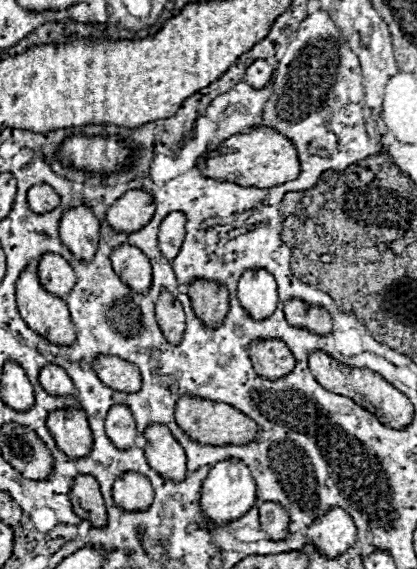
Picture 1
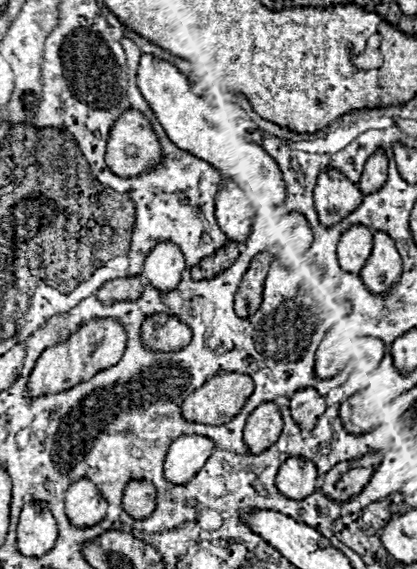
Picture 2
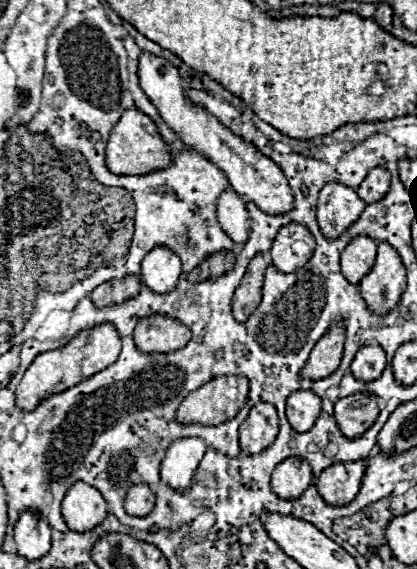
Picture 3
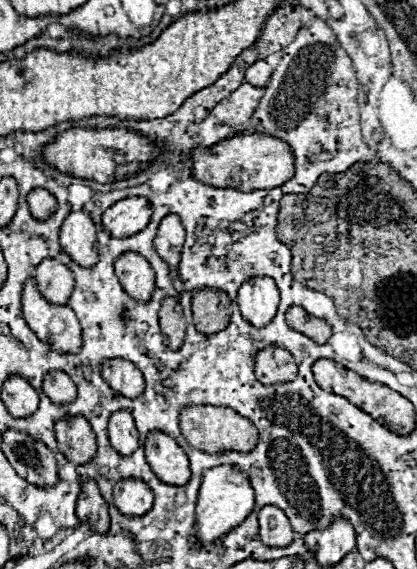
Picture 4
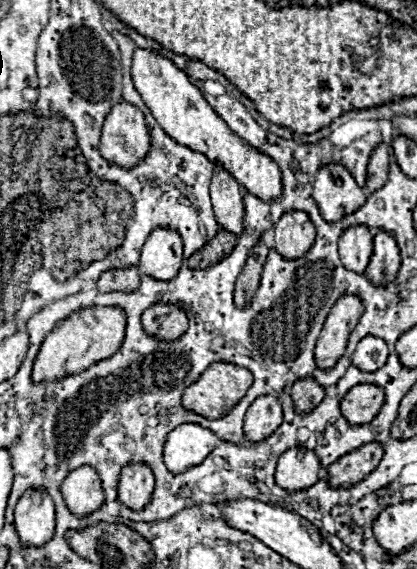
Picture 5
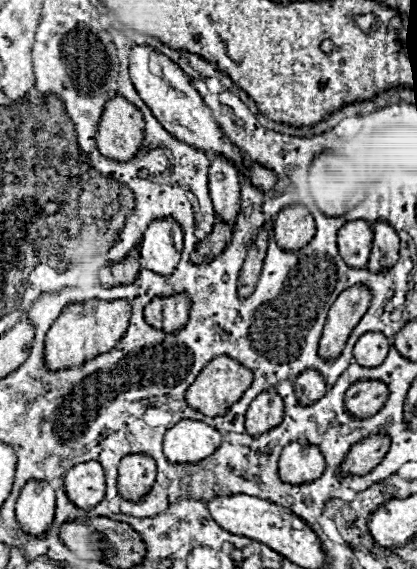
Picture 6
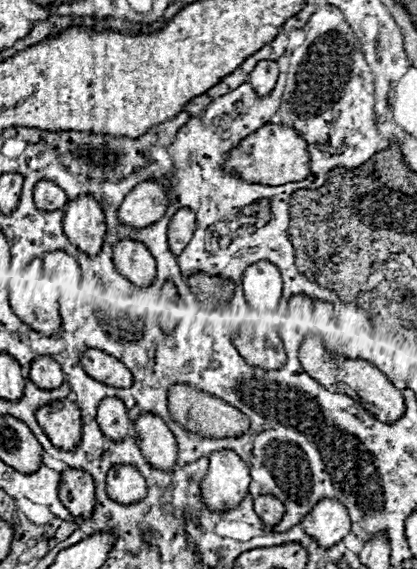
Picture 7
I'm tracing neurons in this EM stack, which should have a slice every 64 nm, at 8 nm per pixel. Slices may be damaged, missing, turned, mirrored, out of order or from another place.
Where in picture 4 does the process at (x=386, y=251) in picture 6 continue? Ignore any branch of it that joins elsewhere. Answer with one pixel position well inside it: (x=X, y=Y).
(x=55, y=327)

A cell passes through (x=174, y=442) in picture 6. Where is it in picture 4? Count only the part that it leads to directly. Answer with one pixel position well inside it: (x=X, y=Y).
(x=225, y=497)

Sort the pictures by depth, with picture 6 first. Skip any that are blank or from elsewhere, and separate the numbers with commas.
6, 5, 2, 3, 7, 1, 4

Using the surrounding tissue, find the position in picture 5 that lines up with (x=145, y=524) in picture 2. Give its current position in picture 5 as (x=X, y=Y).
(x=143, y=520)

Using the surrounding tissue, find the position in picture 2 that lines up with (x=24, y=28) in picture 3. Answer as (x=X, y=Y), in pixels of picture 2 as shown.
(x=26, y=32)

